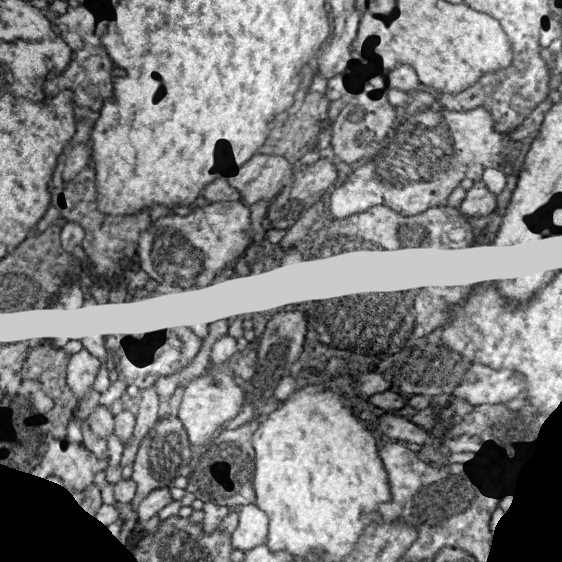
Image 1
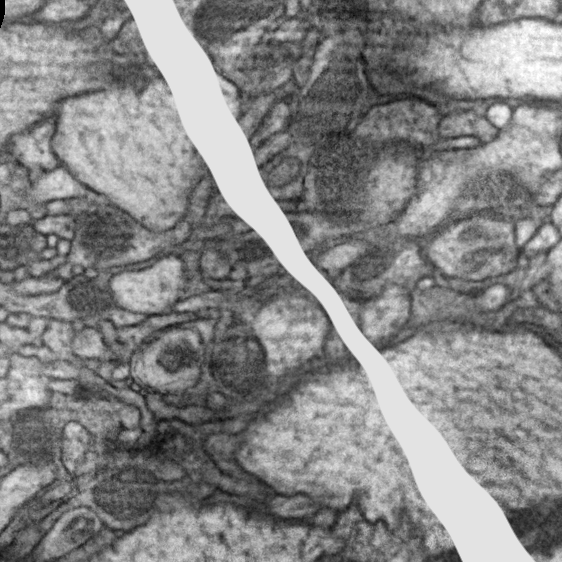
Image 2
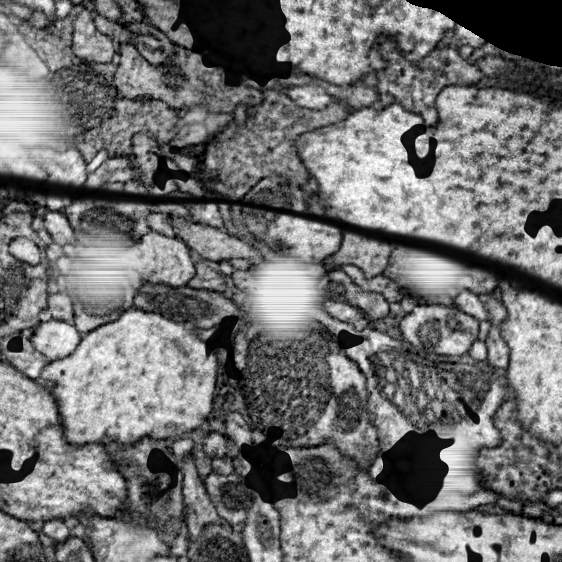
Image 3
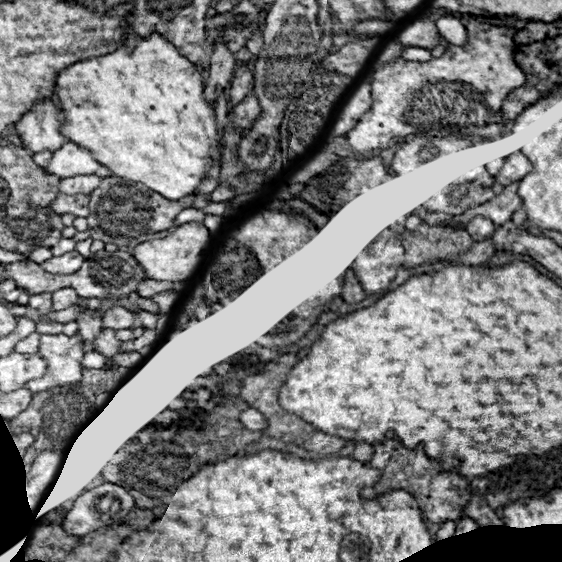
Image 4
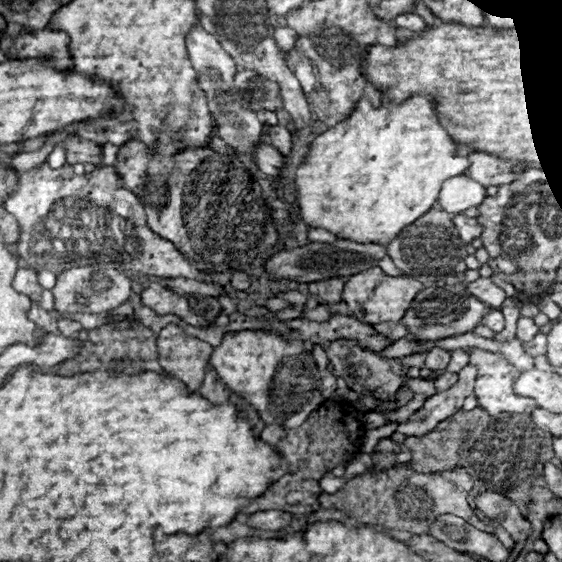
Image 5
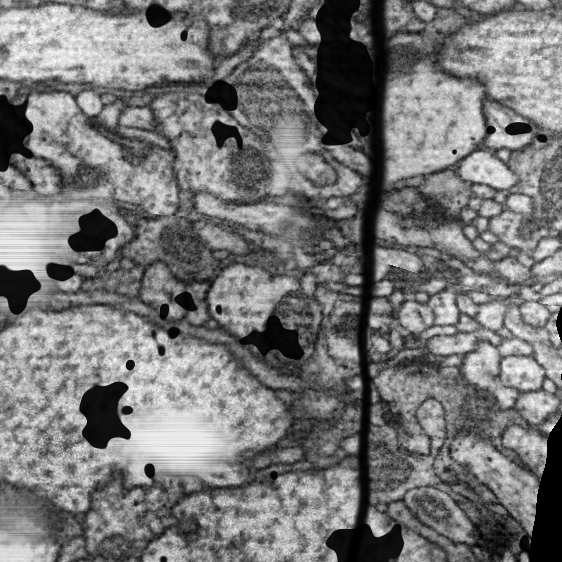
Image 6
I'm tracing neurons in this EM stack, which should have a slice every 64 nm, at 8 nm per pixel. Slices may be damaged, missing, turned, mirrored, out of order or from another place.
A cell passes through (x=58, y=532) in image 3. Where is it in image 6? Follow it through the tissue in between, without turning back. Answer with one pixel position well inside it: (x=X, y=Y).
(x=423, y=10)

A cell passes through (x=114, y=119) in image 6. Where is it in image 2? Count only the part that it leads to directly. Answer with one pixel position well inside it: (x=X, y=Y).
(x=486, y=132)

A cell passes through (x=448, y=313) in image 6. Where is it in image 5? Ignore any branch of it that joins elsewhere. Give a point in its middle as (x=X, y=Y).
(x=436, y=408)

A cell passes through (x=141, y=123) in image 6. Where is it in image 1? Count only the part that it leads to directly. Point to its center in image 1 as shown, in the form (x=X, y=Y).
(x=479, y=201)

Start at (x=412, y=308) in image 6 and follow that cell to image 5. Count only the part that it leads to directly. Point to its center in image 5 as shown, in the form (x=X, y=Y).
(x=436, y=360)

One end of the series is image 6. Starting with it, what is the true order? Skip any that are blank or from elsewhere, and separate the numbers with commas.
6, 2, 4, 1, 5, 3

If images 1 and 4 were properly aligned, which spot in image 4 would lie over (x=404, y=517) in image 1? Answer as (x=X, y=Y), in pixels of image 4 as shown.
(x=147, y=15)

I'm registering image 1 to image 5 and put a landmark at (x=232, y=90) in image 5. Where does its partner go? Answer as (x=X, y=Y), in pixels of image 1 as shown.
(x=461, y=387)

